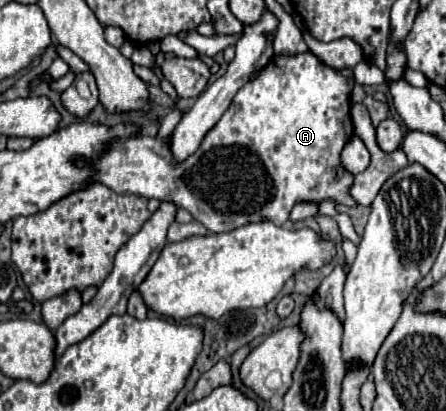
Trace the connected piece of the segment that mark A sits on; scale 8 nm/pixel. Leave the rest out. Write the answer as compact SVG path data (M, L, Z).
M305 51L305 53L299 53L299 55L275 55L259 71L259 75L253 81L245 83L241 87L241 91L237 91L237 95L233 97L229 109L223 113L223 117L217 121L217 125L207 131L207 135L203 137L199 149L193 155L189 155L185 161L175 161L173 159L173 153L171 153L171 147L169 147L169 137L163 137L163 139L161 137L137 137L137 139L129 139L129 143L125 143L125 147L113 147L113 151L109 151L109 155L101 155L101 159L95 159L93 167L97 167L97 181L111 187L119 195L141 195L145 199L175 203L177 209L187 209L195 217L195 221L201 221L207 227L207 231L211 231L211 233L227 233L227 231L233 231L233 229L237 229L241 225L259 223L259 221L265 221L265 219L271 221L271 223L283 225L283 223L287 223L293 205L299 203L299 201L321 203L323 199L335 199L341 205L353 207L353 205L357 205L355 199L349 195L353 175L347 173L341 167L341 159L339 159L341 147L345 147L345 143L353 135L353 123L351 123L351 115L349 115L353 85L355 85L355 81L353 81L353 75L351 75L349 67L345 67L345 69L329 67L323 61L319 61L311 51Z

